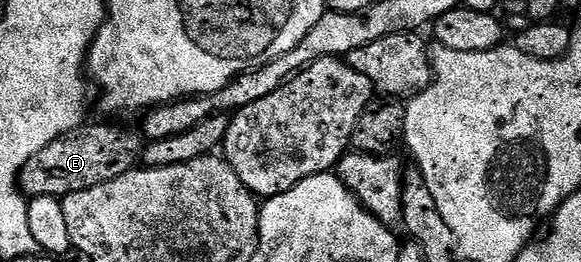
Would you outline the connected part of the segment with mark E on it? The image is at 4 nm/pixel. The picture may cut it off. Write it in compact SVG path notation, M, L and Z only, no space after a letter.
M87 122L76 131L56 138L56 142L48 142L36 158L29 160L22 168L20 187L30 198L61 198L80 190L92 190L92 186L100 186L100 182L112 182L112 178L120 178L120 174L128 174L139 167L144 156L144 136L138 132L117 128L114 124Z

